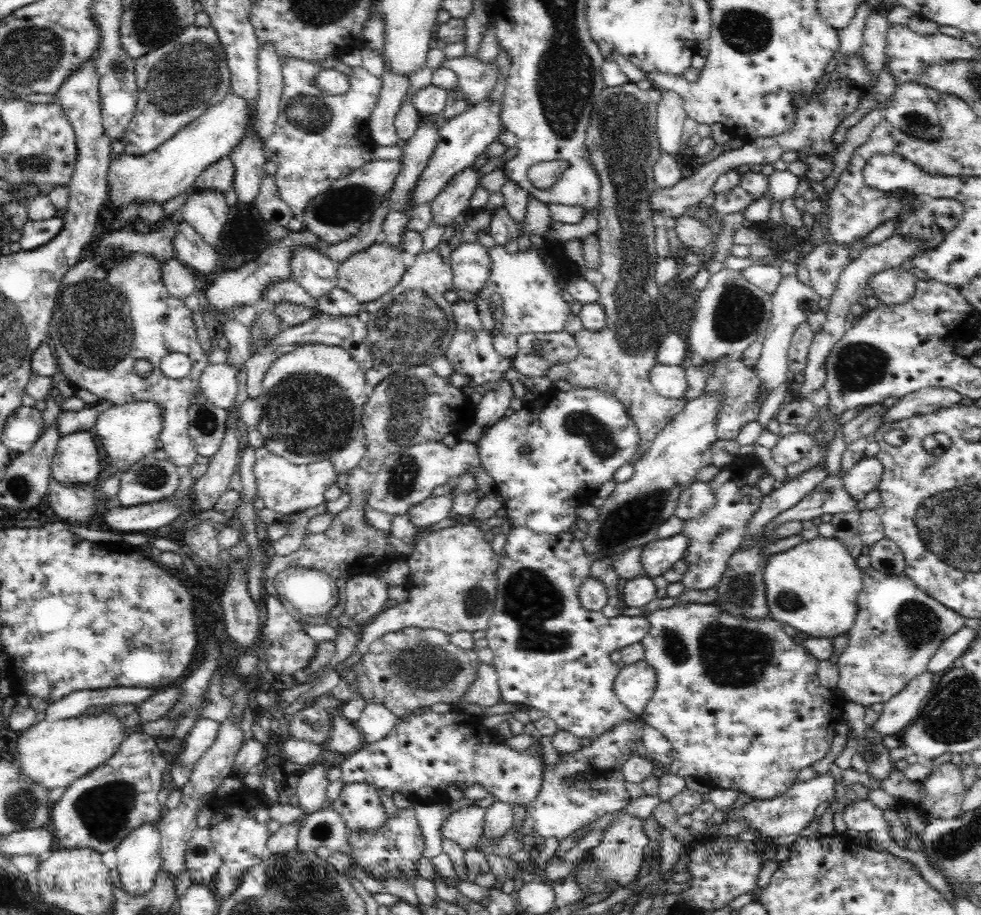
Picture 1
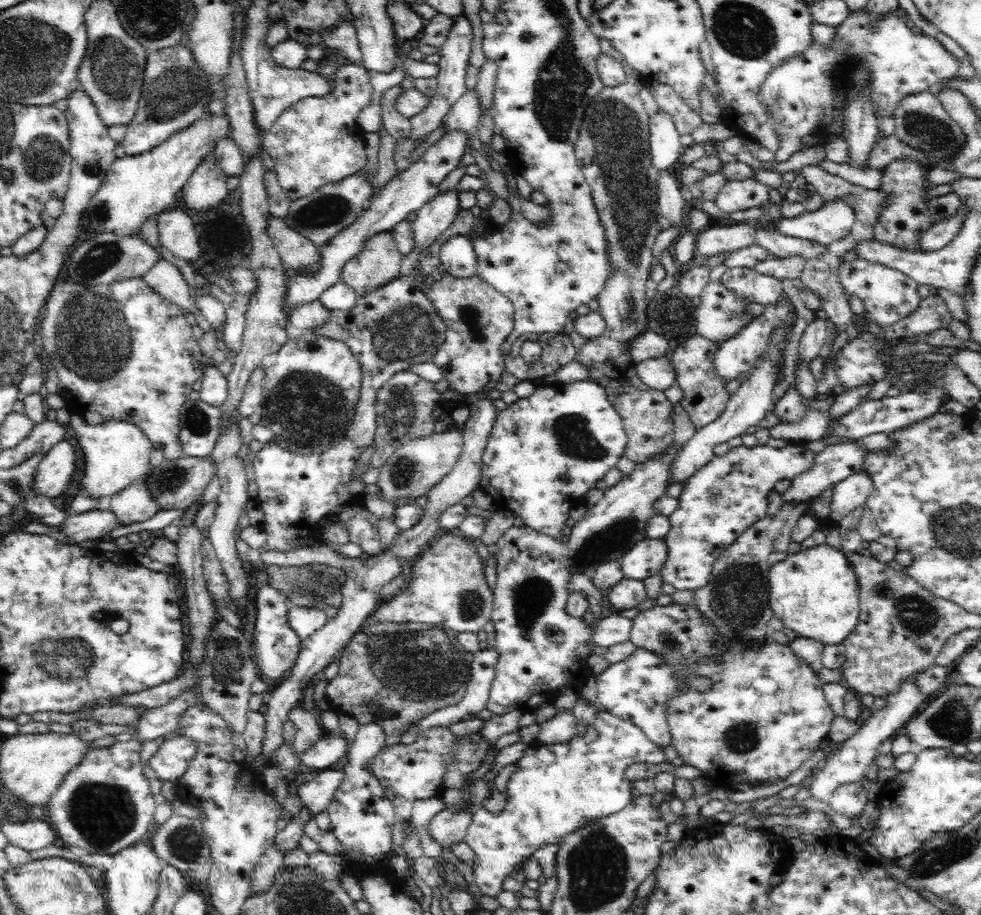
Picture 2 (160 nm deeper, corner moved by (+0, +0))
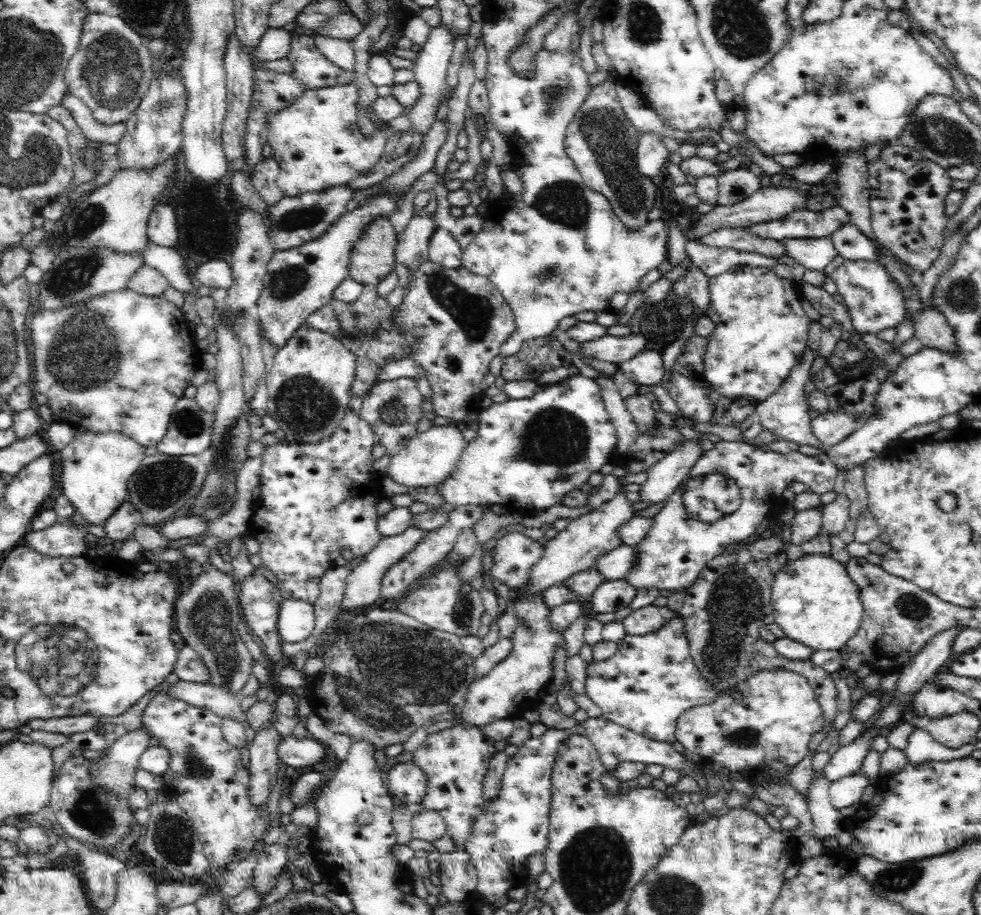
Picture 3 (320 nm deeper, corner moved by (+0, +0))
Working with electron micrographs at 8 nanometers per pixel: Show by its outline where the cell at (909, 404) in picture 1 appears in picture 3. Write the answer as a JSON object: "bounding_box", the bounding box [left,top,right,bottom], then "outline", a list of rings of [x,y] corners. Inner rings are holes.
{"bounding_box":[811,412,865,448],"outline":[[[826,412],[811,421],[811,431],[828,448],[838,444],[865,422],[865,418],[855,418],[850,414]]]}

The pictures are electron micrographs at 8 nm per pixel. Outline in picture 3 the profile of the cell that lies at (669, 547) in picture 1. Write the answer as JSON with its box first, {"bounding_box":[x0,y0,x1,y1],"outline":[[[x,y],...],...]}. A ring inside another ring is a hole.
{"bounding_box":[594,545,635,581],"outline":[[[620,545],[603,553],[596,561],[594,569],[600,572],[602,581],[613,581],[624,578],[628,568],[635,562],[634,547]]]}

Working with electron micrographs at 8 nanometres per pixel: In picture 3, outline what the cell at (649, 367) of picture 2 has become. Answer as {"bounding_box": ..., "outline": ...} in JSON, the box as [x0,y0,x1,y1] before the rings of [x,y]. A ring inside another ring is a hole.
{"bounding_box":[620,350,665,388],"outline":[[[652,350],[639,351],[630,360],[620,363],[624,374],[636,385],[650,388],[660,384],[665,373],[661,355]]]}

